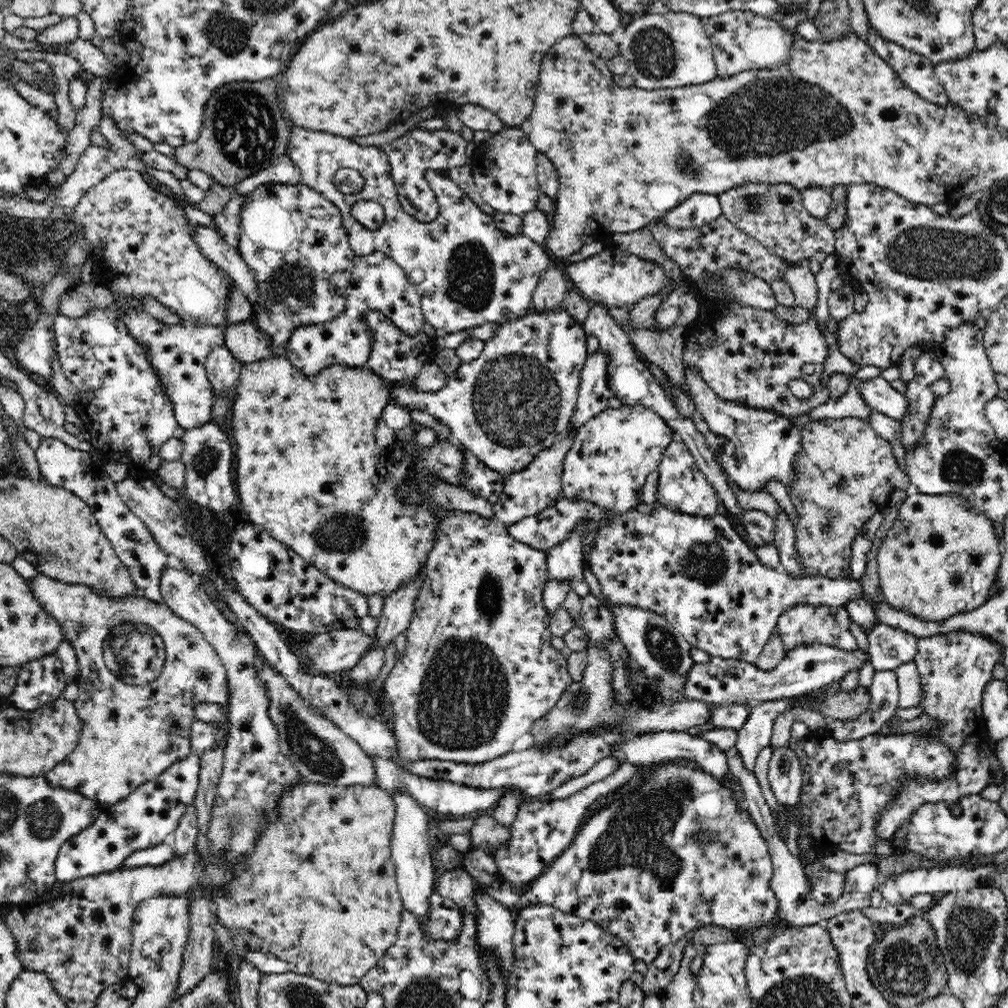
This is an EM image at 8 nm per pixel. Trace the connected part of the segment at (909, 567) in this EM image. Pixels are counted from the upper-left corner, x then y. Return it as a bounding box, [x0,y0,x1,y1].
[876,484,1002,624]

